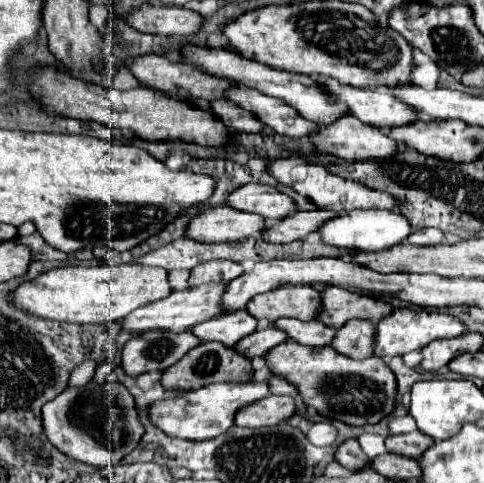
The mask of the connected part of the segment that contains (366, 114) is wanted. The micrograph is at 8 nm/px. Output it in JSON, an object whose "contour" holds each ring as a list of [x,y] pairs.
{"contour":[[[318,76],[318,84],[322,84],[326,92],[334,92],[338,100],[346,100],[346,106],[350,108],[352,116],[358,116],[358,120],[376,128],[388,130],[420,118],[420,114],[414,108],[398,102],[386,88],[346,88],[336,80],[322,80],[322,76]]]}

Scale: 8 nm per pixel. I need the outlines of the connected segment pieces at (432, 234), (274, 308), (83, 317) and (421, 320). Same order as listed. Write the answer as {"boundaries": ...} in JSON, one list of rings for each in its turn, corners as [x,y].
{"boundaries":[[[[424,228],[424,230],[416,230],[408,236],[406,242],[416,244],[416,246],[434,246],[434,244],[442,244],[444,240],[444,232],[438,228]]],[[[290,286],[276,288],[262,296],[254,296],[246,310],[258,318],[274,324],[280,318],[298,318],[298,320],[316,320],[322,312],[320,292],[312,286]]],[[[142,264],[120,266],[66,266],[44,272],[32,282],[16,288],[14,304],[30,314],[48,320],[62,320],[72,324],[116,324],[132,310],[154,300],[170,296],[172,288],[164,268],[150,268]]],[[[396,308],[390,316],[376,324],[376,356],[402,356],[412,350],[422,350],[426,344],[442,338],[458,338],[466,332],[466,324],[458,318],[444,312],[428,312],[428,310],[412,310],[412,308]]]]}

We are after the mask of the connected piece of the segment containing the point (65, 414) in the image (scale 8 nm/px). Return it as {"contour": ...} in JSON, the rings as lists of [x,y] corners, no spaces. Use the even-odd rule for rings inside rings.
{"contour":[[[116,378],[104,384],[90,382],[86,388],[66,388],[58,398],[42,408],[46,438],[66,456],[94,466],[116,466],[130,454],[144,436],[138,408],[132,394]],[[112,380],[112,384],[110,384]]]}

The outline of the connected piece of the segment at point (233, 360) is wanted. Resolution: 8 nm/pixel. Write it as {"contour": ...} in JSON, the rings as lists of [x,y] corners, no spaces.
{"contour":[[[202,342],[200,346],[192,348],[178,364],[164,370],[162,386],[166,390],[188,392],[192,388],[202,388],[214,382],[250,382],[252,372],[254,372],[252,362],[246,356],[240,356],[238,352],[234,352],[234,348],[228,348],[218,342]]]}

